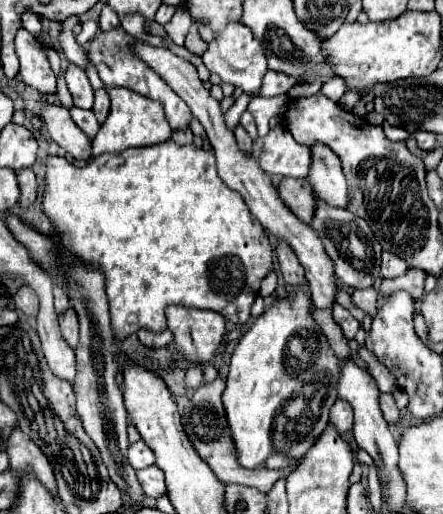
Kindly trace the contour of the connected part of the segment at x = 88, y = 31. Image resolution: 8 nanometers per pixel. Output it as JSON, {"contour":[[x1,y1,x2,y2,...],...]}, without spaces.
{"contour":[[89,20,82,24,82,31,76,36,76,41,80,46,91,40,92,36,96,34,99,24,94,20]]}

